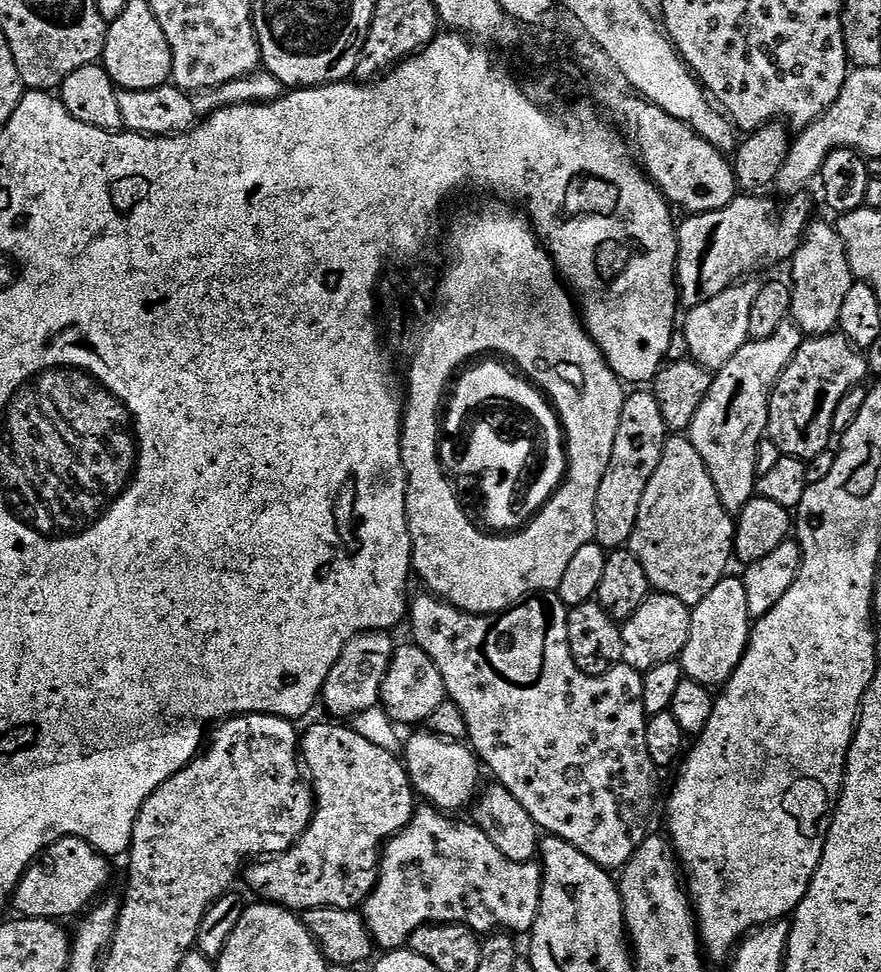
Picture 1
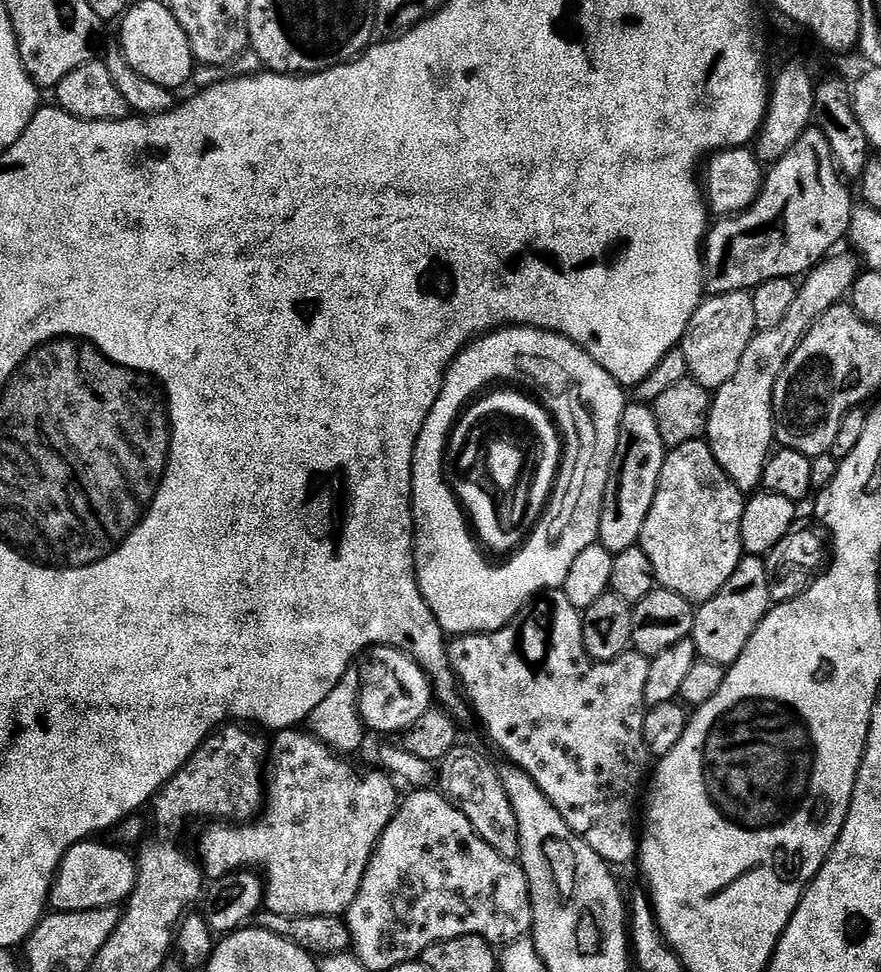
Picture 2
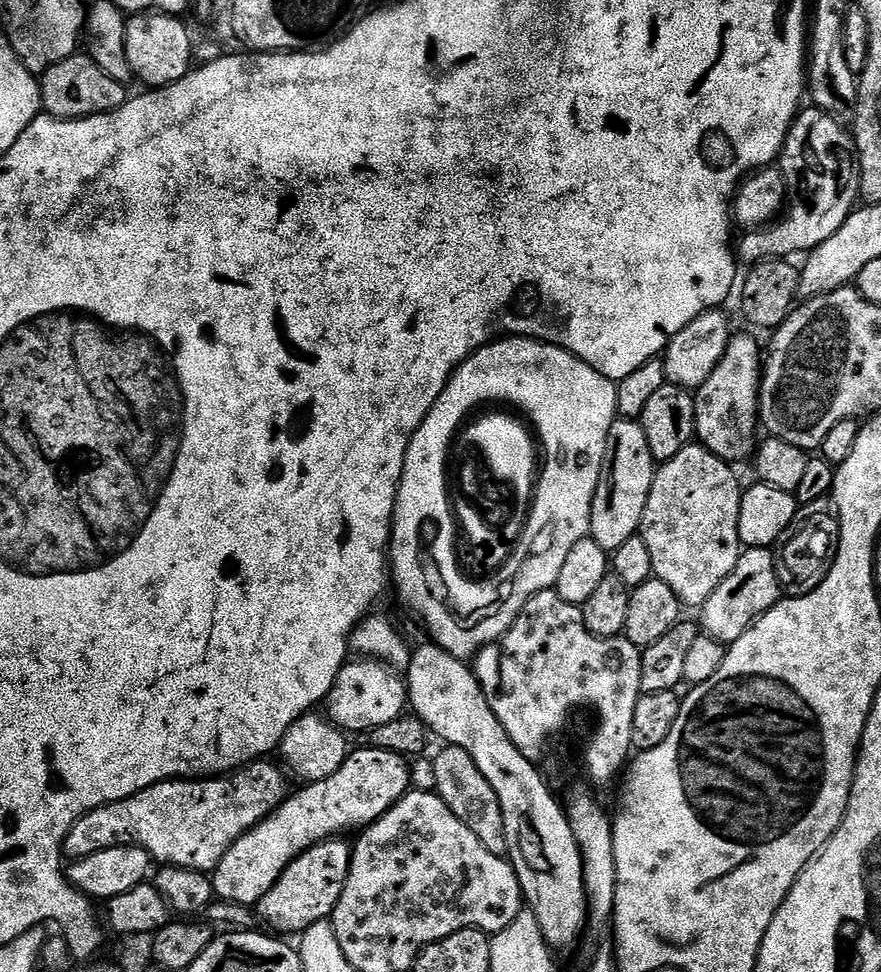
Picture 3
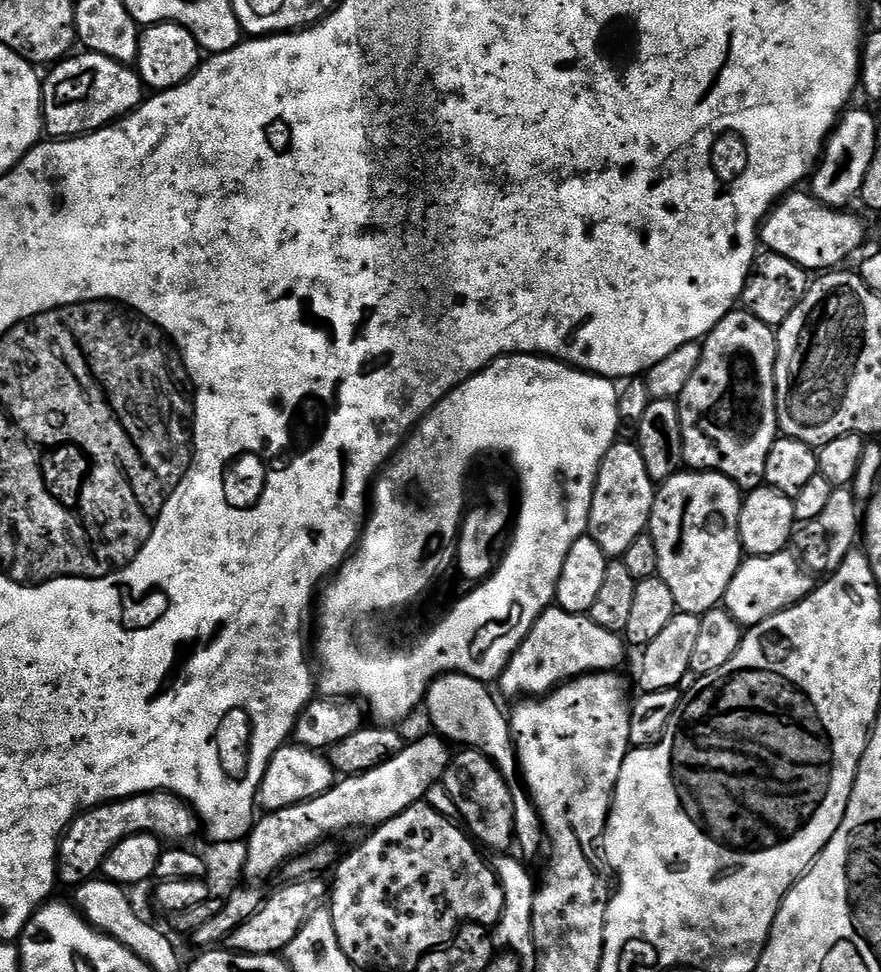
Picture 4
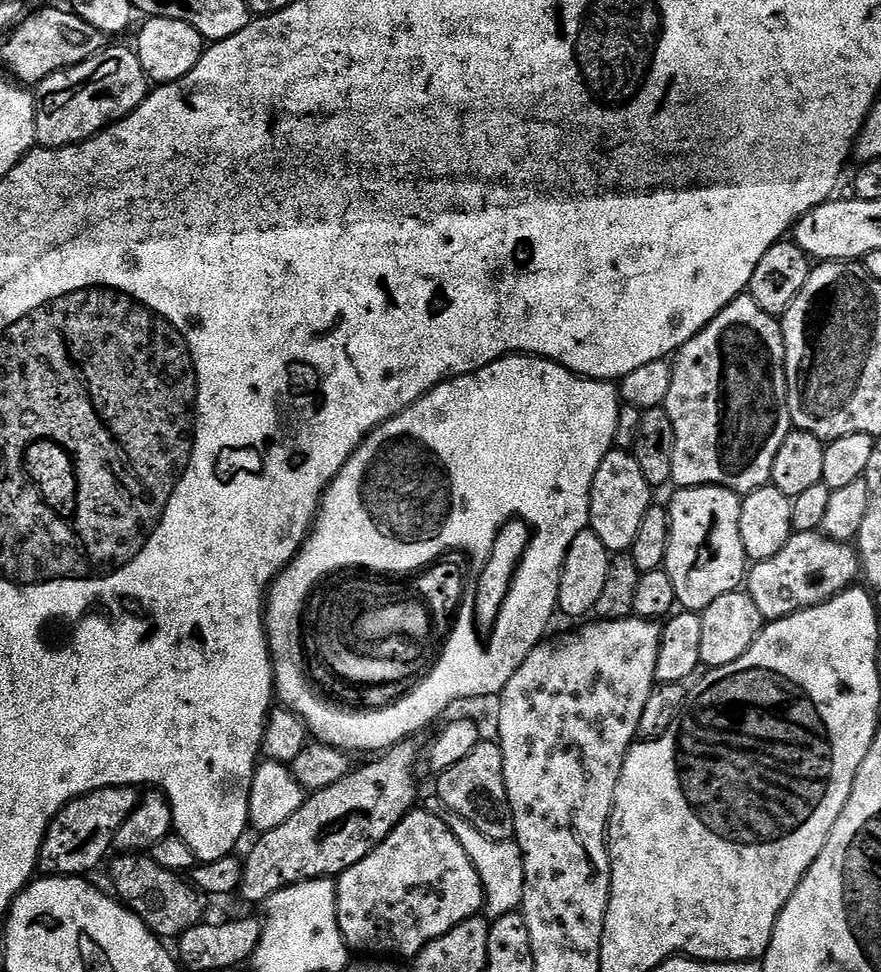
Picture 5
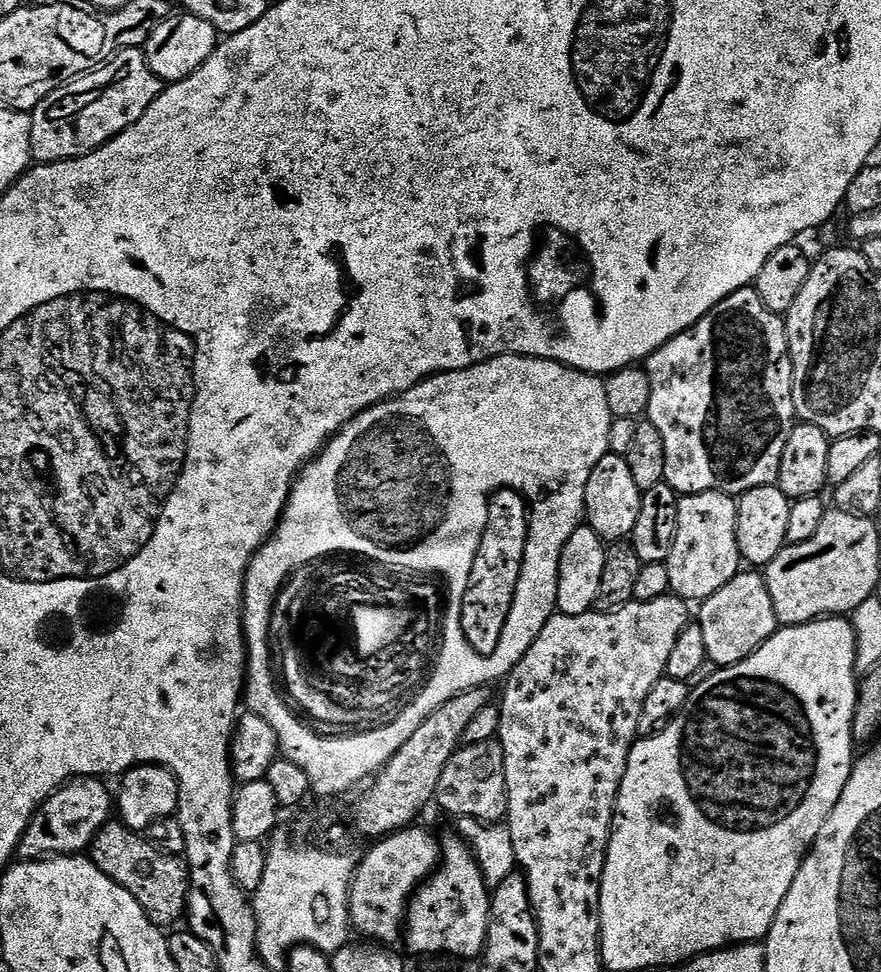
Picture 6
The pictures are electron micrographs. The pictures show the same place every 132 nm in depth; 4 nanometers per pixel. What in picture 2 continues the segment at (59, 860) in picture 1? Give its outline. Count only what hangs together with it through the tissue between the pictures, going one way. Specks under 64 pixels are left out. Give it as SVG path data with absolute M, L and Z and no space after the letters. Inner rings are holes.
M95 839L81 840L62 858L52 884L50 904L58 912L81 912L123 905L136 888L136 860L120 848L95 844Z

